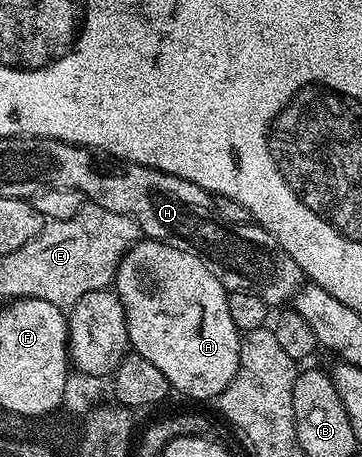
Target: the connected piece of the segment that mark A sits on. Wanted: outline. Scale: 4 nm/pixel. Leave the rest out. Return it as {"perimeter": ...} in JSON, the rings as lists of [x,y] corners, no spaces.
{"perimeter":[[[141,239],[128,250],[128,254],[120,261],[114,282],[114,292],[120,296],[120,302],[126,311],[128,344],[134,352],[146,359],[150,359],[150,363],[154,363],[154,367],[158,367],[158,371],[162,371],[162,375],[166,375],[169,386],[175,392],[177,389],[178,392],[185,393],[186,396],[193,397],[196,401],[209,400],[208,402],[211,402],[219,397],[222,390],[230,384],[238,371],[242,333],[241,330],[234,327],[234,319],[230,319],[230,307],[228,306],[229,290],[225,289],[222,283],[218,283],[218,279],[214,279],[214,275],[206,268],[206,263],[202,263],[202,259],[198,259],[198,255],[190,255],[190,251],[178,251],[178,247],[170,247],[164,241]]]}

